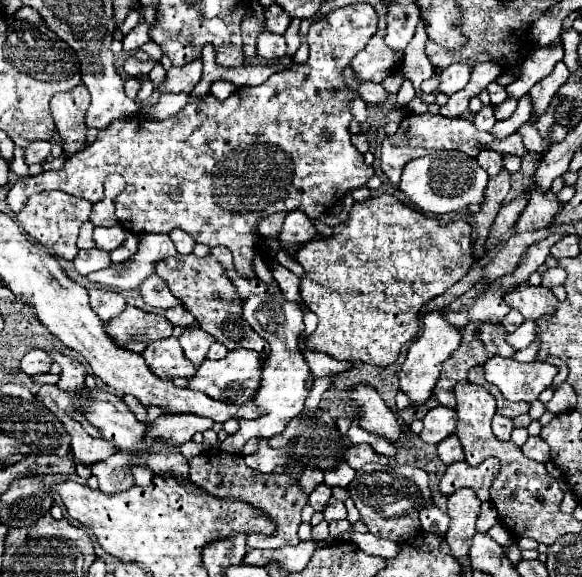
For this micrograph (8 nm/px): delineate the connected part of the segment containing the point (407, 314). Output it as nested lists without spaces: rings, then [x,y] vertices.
[[[379,195],[355,203],[349,217],[337,225],[329,241],[315,239],[307,243],[305,249],[299,249],[297,261],[307,273],[301,279],[301,297],[319,317],[317,331],[305,339],[305,345],[335,359],[387,367],[397,361],[401,347],[417,335],[421,307],[433,297],[443,295],[469,273],[473,265],[471,227],[463,221],[445,223],[427,217],[393,195]]]

